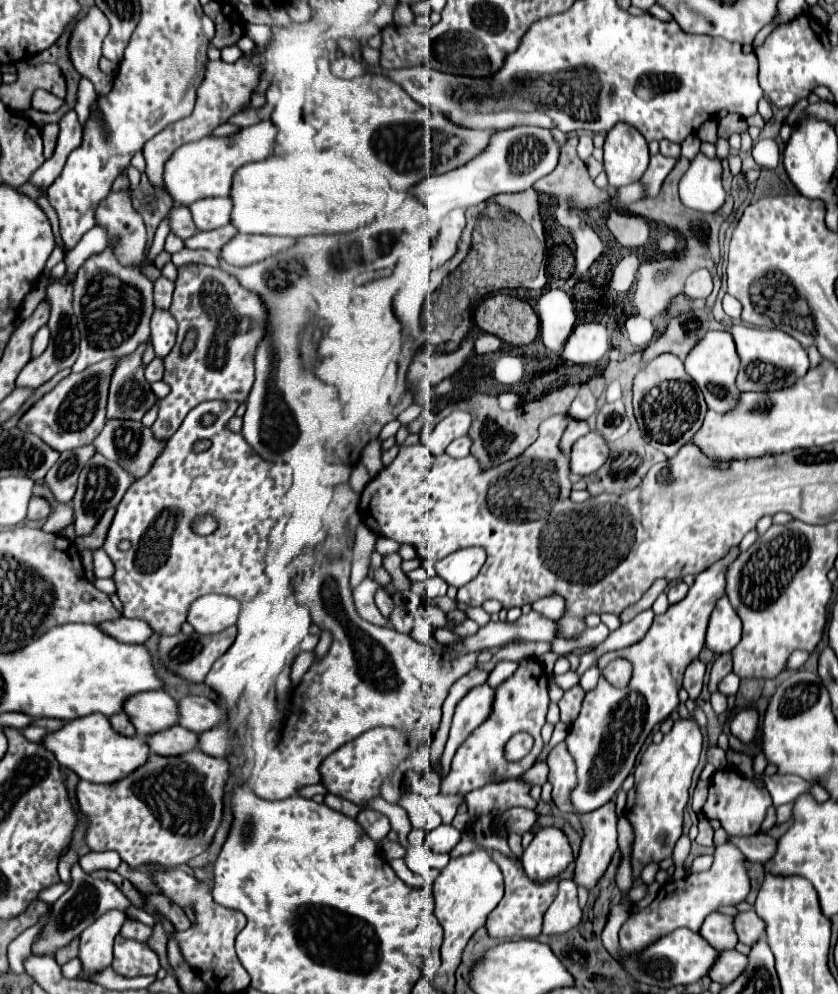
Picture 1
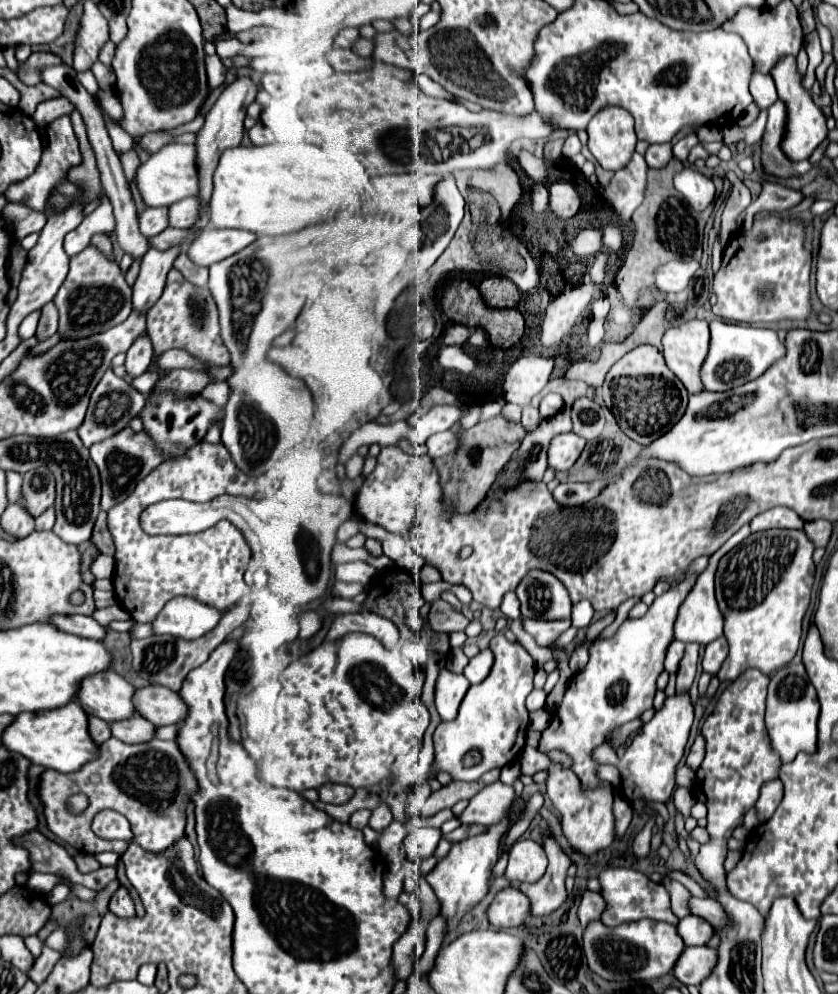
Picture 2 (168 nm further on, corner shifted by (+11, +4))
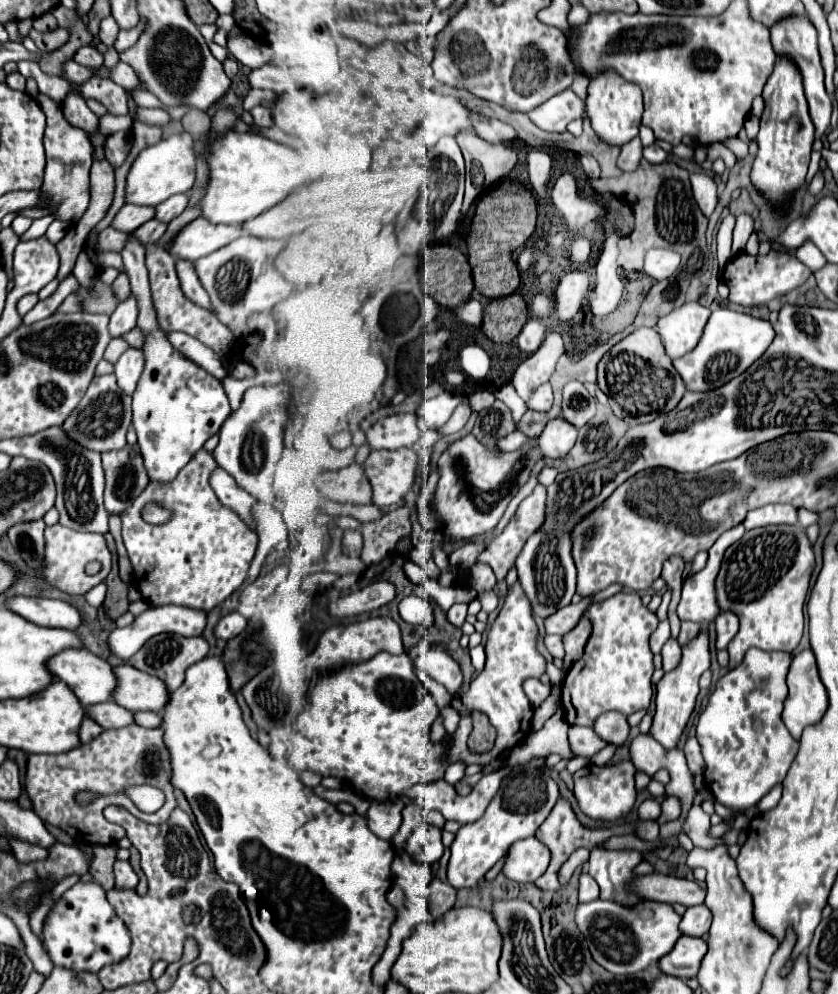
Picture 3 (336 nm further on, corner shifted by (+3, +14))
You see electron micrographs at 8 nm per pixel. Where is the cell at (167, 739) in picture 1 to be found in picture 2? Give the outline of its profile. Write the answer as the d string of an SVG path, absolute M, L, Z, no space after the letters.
M141 715L111 725L113 725L113 737L117 737L123 743L147 743L155 739L155 731L157 731L157 727Z

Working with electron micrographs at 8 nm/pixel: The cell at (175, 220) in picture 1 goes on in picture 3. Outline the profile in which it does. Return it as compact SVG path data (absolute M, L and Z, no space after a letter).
M123 205L115 219L111 221L111 227L123 233L129 233L137 229L137 225L143 225L145 221L153 219L153 207L139 207L139 205Z

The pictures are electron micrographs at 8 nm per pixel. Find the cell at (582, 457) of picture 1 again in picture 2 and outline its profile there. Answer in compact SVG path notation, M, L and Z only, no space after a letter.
M561 433L553 437L549 447L549 465L557 471L567 471L575 465L579 455L585 449L585 439L575 433Z

